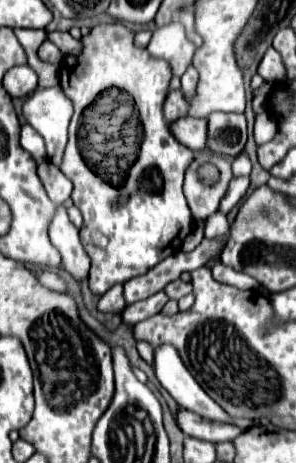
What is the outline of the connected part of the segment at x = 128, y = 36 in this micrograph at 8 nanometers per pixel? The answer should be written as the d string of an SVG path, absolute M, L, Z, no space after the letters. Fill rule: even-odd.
M98 24L80 38L82 52L78 56L64 56L60 66L60 86L66 98L74 104L60 170L74 182L72 200L84 216L80 238L92 258L88 282L94 294L104 294L118 282L124 284L130 278L142 276L166 256L176 254L192 226L192 214L182 192L182 182L186 168L194 160L194 152L174 140L168 122L162 116L172 70L166 60L154 58L146 48L136 46L134 34L136 32L124 24ZM108 88L126 90L134 96L144 126L138 160L130 166L122 186L112 186L110 180L102 180L102 176L90 172L76 140L84 108L98 98L98 92Z

